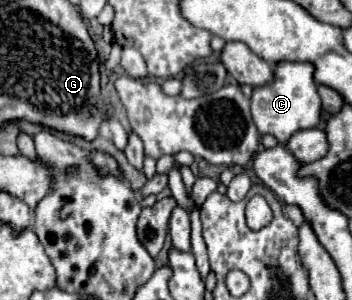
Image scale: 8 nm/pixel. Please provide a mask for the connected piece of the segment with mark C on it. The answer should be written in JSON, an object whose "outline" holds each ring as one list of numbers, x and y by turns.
{"outline":[[280,62,274,70,274,82,254,88,252,118,258,132,272,134,280,144,286,144,298,130,316,128,320,122,322,106,314,84,314,66,300,62]]}

